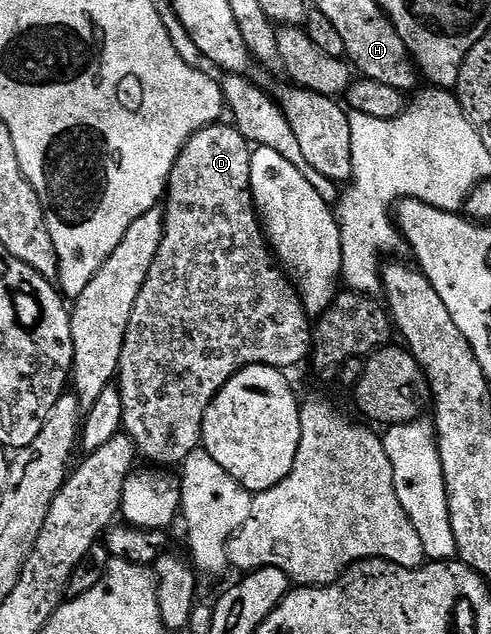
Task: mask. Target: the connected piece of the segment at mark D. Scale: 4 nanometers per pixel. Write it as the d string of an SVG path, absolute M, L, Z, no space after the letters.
M222 124L207 125L199 133L193 133L178 153L176 163L170 172L170 180L166 182L160 251L156 251L156 259L148 271L148 279L144 279L144 287L140 287L140 295L134 304L132 319L124 335L124 347L120 355L116 386L118 385L117 396L120 398L121 428L125 436L134 440L135 450L141 456L143 453L148 460L155 461L153 464L158 467L181 466L186 456L202 445L202 420L208 407L214 402L215 395L222 390L224 383L228 383L228 379L232 379L250 365L267 365L273 369L290 371L293 365L300 364L302 360L305 362L309 358L312 348L311 318L306 316L306 308L298 298L298 291L294 288L293 281L276 260L266 240L262 222L254 208L254 197L250 194L252 145L233 124Z

